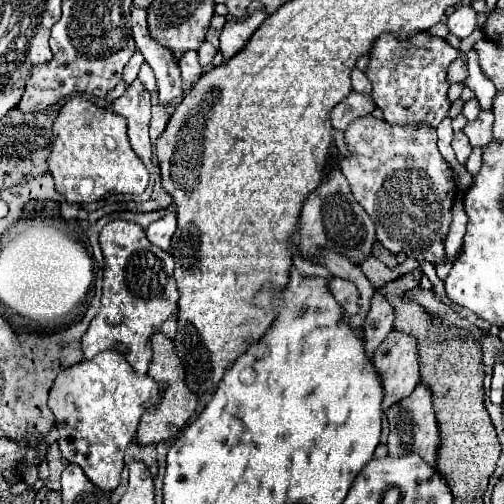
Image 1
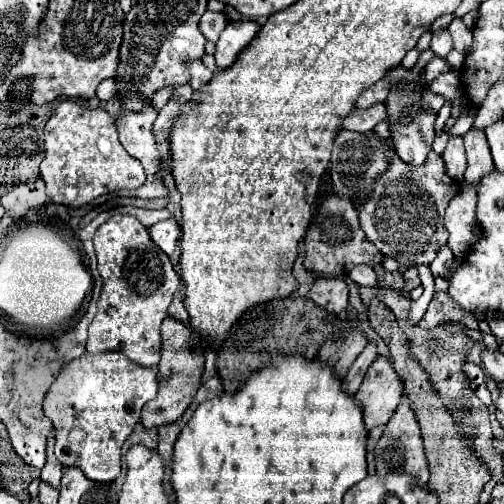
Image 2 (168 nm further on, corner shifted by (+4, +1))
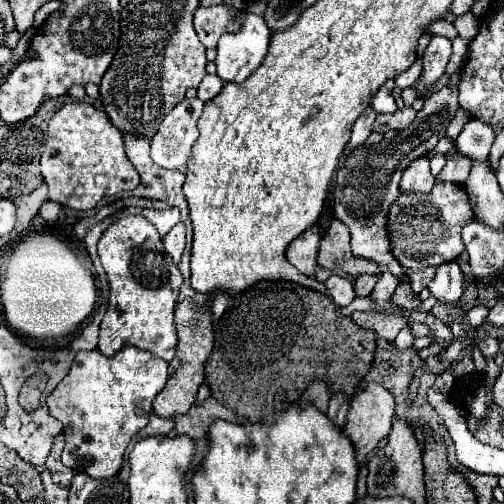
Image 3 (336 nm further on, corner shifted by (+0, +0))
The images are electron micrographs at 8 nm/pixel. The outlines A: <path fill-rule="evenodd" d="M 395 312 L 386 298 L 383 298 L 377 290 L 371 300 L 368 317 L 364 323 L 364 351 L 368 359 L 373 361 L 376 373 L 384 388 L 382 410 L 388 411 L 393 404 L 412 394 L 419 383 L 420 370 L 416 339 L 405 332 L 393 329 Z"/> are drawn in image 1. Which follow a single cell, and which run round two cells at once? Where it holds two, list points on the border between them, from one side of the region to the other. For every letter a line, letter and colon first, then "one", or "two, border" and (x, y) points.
A: two, border (393, 329), (378, 345), (372, 355), (373, 360)

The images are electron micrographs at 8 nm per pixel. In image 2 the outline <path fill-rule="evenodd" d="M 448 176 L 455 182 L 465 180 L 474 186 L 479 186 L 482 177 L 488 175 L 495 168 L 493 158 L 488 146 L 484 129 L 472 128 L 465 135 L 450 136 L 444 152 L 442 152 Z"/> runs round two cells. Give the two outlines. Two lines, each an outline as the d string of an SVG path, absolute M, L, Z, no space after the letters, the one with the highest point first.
M472 128L463 135L467 169L464 180L471 185L479 186L482 177L495 168L484 129Z
M450 136L444 152L442 152L445 168L448 176L455 182L464 180L464 172L467 169L467 158L463 136Z

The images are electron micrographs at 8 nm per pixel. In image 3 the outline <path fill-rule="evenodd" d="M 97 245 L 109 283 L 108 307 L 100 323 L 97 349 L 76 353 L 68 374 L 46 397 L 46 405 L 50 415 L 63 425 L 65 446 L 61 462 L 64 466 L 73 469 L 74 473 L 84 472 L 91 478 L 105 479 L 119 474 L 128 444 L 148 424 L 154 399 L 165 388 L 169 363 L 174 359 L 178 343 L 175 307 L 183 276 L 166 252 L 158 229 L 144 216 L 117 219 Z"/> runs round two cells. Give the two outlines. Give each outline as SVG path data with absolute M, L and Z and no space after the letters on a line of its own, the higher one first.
M129 215L114 221L97 245L109 283L108 307L100 323L97 349L105 356L114 356L126 346L135 346L170 363L178 343L175 307L183 276L166 252L163 237L144 216Z
M126 346L114 356L105 356L100 350L78 351L72 367L64 378L46 397L50 415L63 425L65 446L61 455L64 466L74 473L84 472L91 478L105 479L119 474L124 461L124 452L134 435L146 427L153 412L157 394L165 388L169 362L154 356L147 350Z

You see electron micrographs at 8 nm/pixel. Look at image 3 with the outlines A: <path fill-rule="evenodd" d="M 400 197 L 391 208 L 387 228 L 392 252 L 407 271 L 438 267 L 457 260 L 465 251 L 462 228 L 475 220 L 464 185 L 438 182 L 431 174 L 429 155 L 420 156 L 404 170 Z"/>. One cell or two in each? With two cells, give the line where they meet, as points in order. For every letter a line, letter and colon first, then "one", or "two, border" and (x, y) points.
A: two, border (434, 182), (428, 192), (401, 193)

